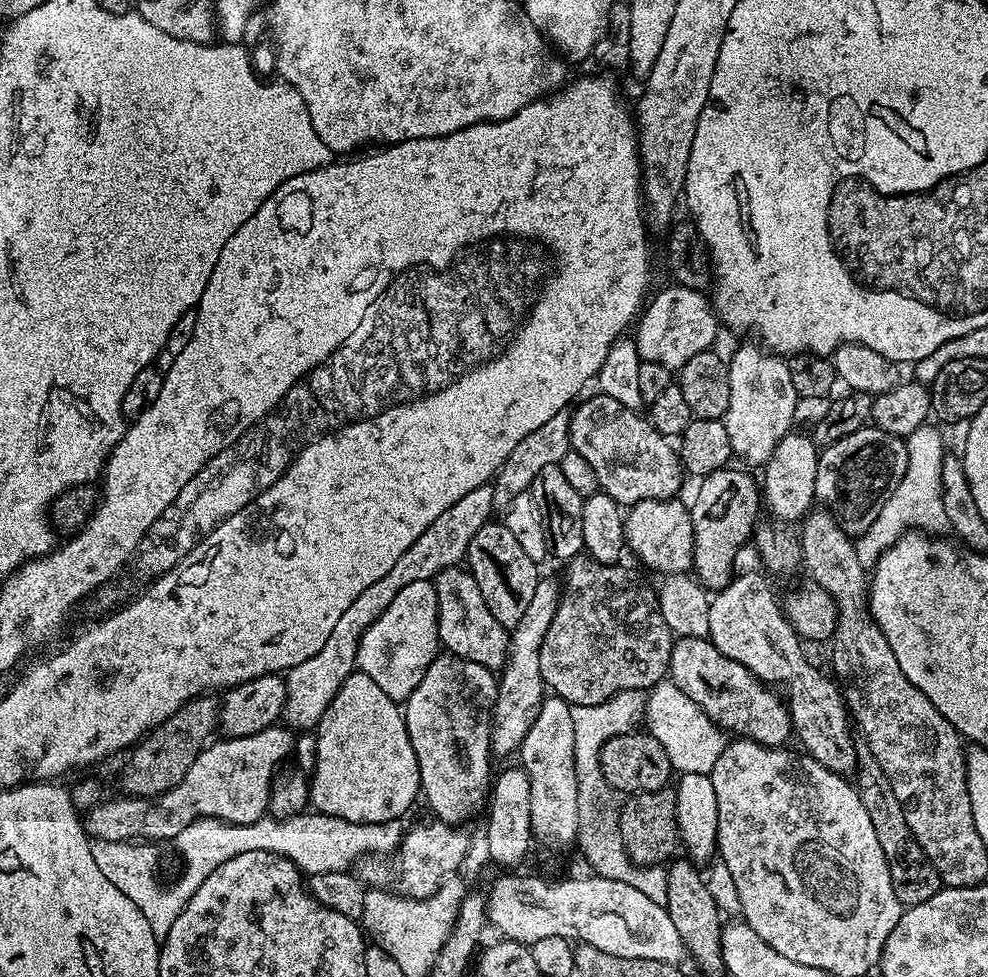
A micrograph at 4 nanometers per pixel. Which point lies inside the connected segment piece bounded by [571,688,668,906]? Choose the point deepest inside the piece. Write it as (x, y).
(599, 805)

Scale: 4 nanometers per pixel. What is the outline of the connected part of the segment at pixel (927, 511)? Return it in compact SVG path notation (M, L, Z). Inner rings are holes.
M926 422L918 430L914 430L914 434L906 437L904 441L908 451L906 474L902 474L902 482L898 482L894 494L886 498L886 506L878 510L878 518L874 518L870 530L866 530L855 541L858 558L865 565L875 565L880 555L890 546L894 546L894 542L898 542L898 538L909 530L919 530L929 534L944 534L949 531L946 506L942 506L941 482L942 462L946 449L944 449L944 440L935 426L937 427L935 423Z

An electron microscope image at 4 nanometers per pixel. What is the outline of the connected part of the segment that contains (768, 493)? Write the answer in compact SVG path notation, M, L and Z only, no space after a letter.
M793 430L784 436L778 446L774 446L774 454L770 454L768 463L763 465L762 504L773 521L784 526L792 526L803 521L813 511L816 491L816 471L818 470L818 448L811 435L803 436L799 430Z

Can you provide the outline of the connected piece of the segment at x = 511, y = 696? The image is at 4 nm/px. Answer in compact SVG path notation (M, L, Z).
M541 578L538 586L534 586L534 598L530 598L526 610L519 620L518 626L510 629L508 656L506 663L498 672L496 686L496 703L492 710L492 744L491 755L508 756L517 751L520 743L526 738L532 720L539 710L541 702L546 698L546 685L540 669L540 651L542 638L546 638L546 630L550 630L550 622L560 605L562 588L548 578Z

